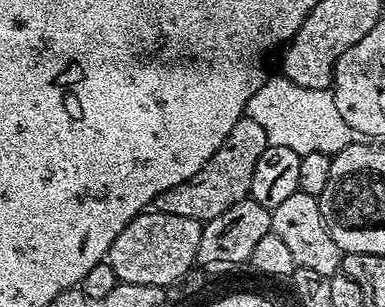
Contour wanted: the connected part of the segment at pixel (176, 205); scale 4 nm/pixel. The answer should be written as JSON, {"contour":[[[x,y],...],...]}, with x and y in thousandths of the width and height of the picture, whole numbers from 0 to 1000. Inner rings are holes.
{"contour":[[[629,378],[590,430],[590,456],[527,534],[506,573],[496,573],[475,599],[455,612],[434,612],[434,625],[413,625],[413,638],[397,648],[395,681],[410,697],[442,697],[444,704],[486,704],[517,726],[545,723],[569,691],[590,691],[600,664],[649,642],[652,573],[662,573],[662,534],[673,534],[673,508],[699,479],[694,430],[683,430],[675,404],[662,404],[644,378]]]}

